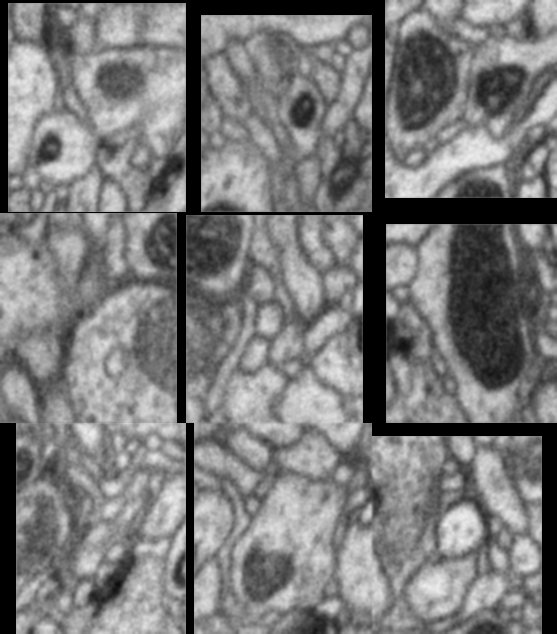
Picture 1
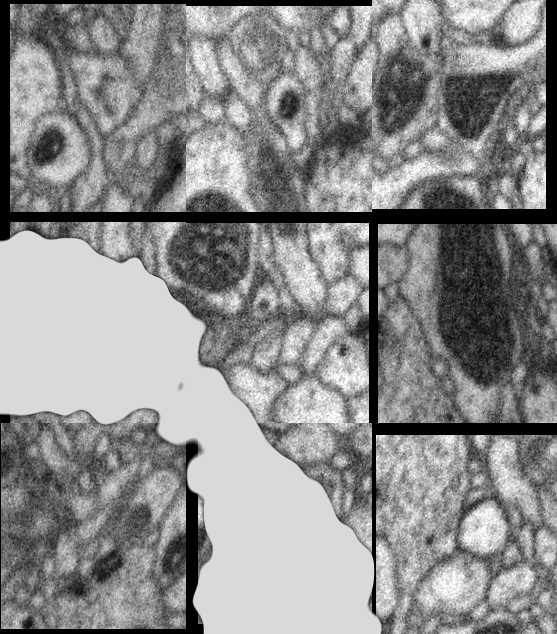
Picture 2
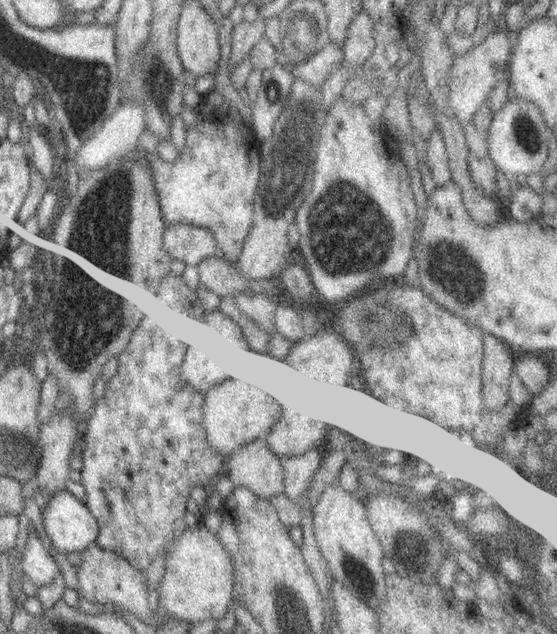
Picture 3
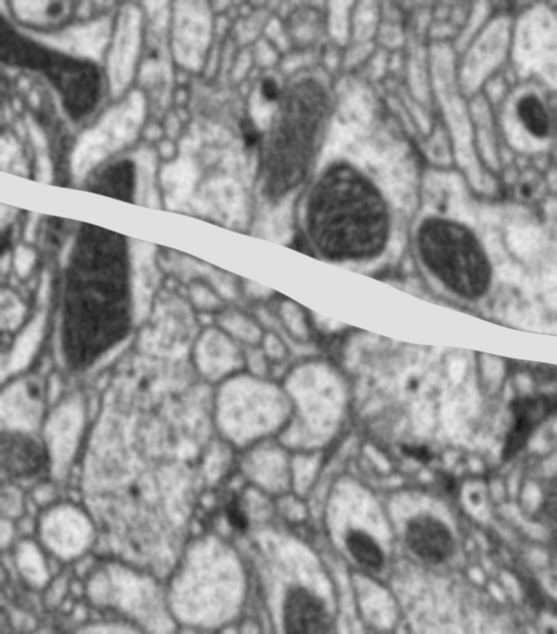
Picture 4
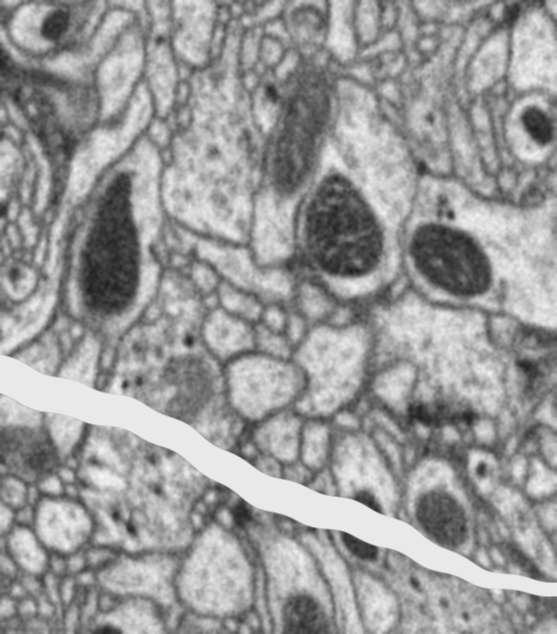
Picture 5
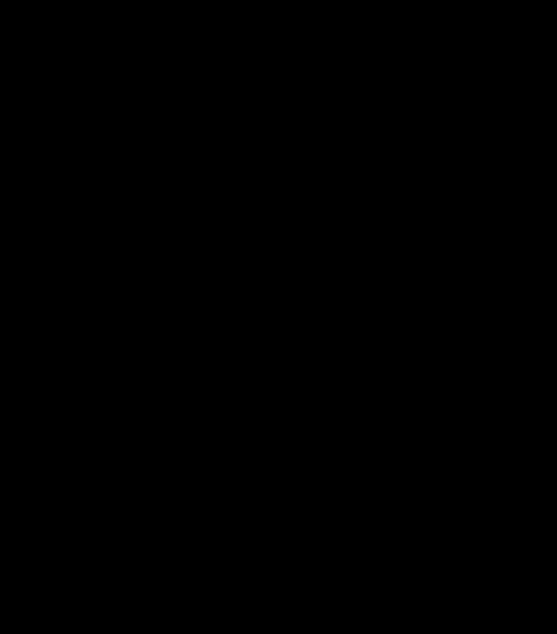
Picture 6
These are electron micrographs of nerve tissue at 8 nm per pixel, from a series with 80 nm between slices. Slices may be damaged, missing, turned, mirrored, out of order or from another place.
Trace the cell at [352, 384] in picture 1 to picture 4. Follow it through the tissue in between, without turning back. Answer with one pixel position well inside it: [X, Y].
[215, 354]

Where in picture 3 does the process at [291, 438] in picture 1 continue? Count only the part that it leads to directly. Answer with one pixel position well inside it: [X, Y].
[322, 362]

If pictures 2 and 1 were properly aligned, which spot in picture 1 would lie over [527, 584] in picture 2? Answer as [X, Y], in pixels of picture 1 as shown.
[508, 585]

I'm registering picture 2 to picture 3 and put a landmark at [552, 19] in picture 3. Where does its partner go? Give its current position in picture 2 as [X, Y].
[21, 35]

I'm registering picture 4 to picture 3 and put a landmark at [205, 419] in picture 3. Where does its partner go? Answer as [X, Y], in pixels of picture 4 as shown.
[210, 414]

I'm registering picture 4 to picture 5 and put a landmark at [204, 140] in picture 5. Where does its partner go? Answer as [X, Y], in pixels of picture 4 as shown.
[204, 137]

